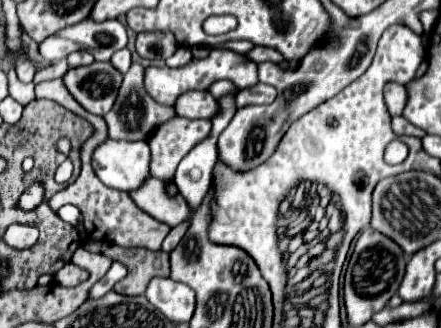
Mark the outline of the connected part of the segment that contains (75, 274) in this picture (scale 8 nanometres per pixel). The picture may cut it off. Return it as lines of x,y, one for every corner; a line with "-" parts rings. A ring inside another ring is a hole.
72,262
64,264
64,266
54,274
54,280
56,280
58,284
62,284
62,286
78,286
78,284
84,282
86,278
88,278
88,272
82,270
82,268
78,268
78,266
72,264

